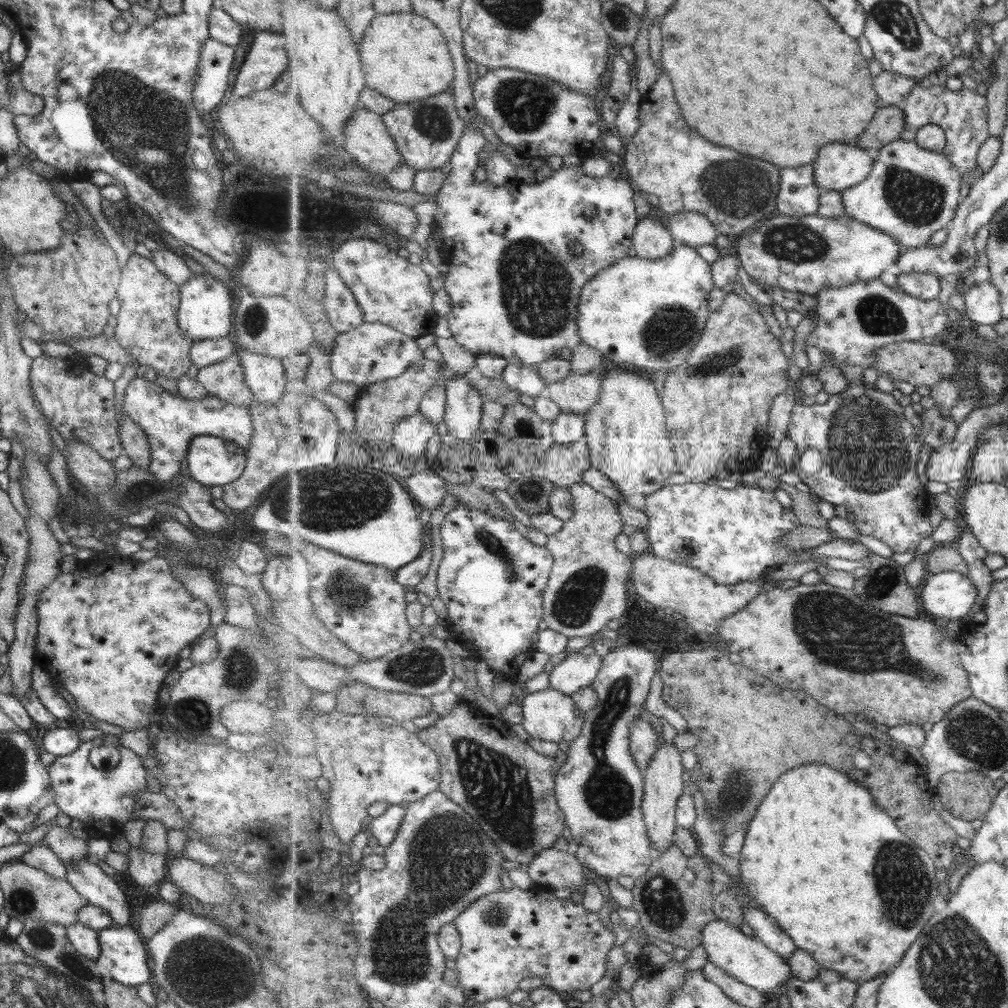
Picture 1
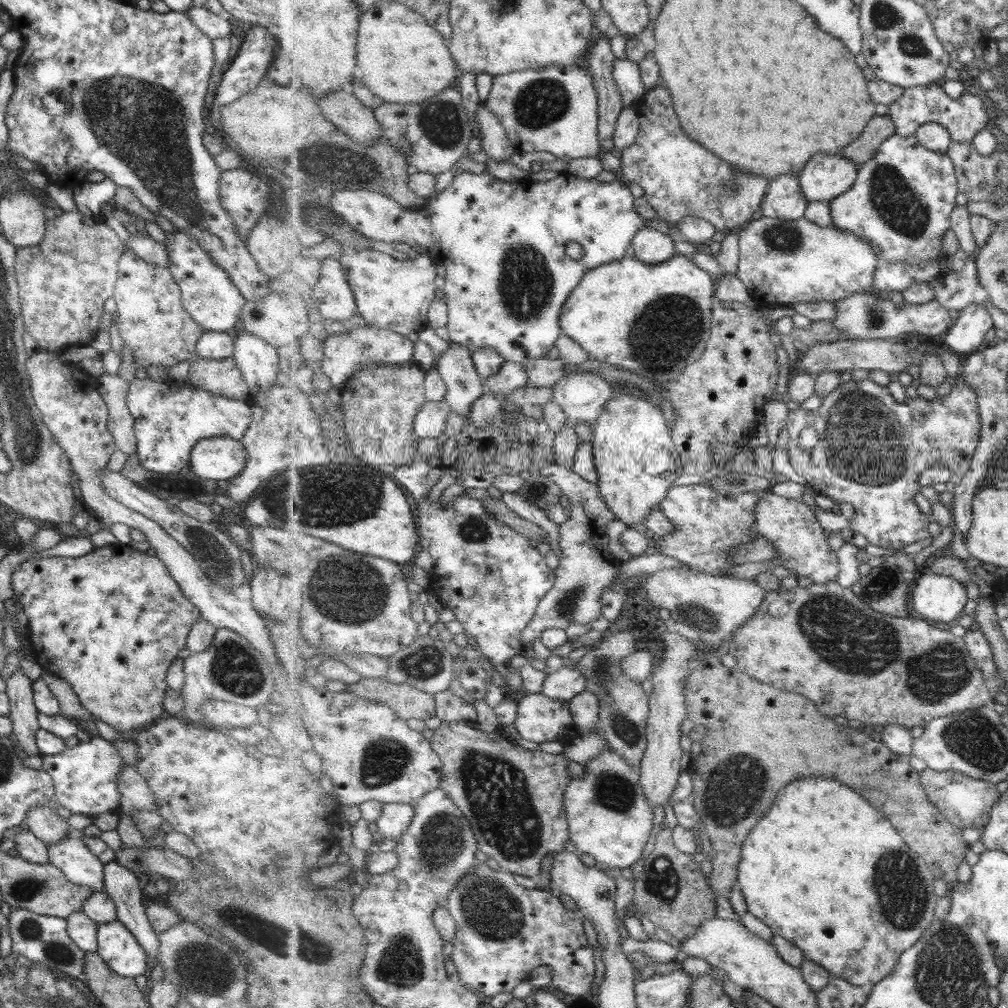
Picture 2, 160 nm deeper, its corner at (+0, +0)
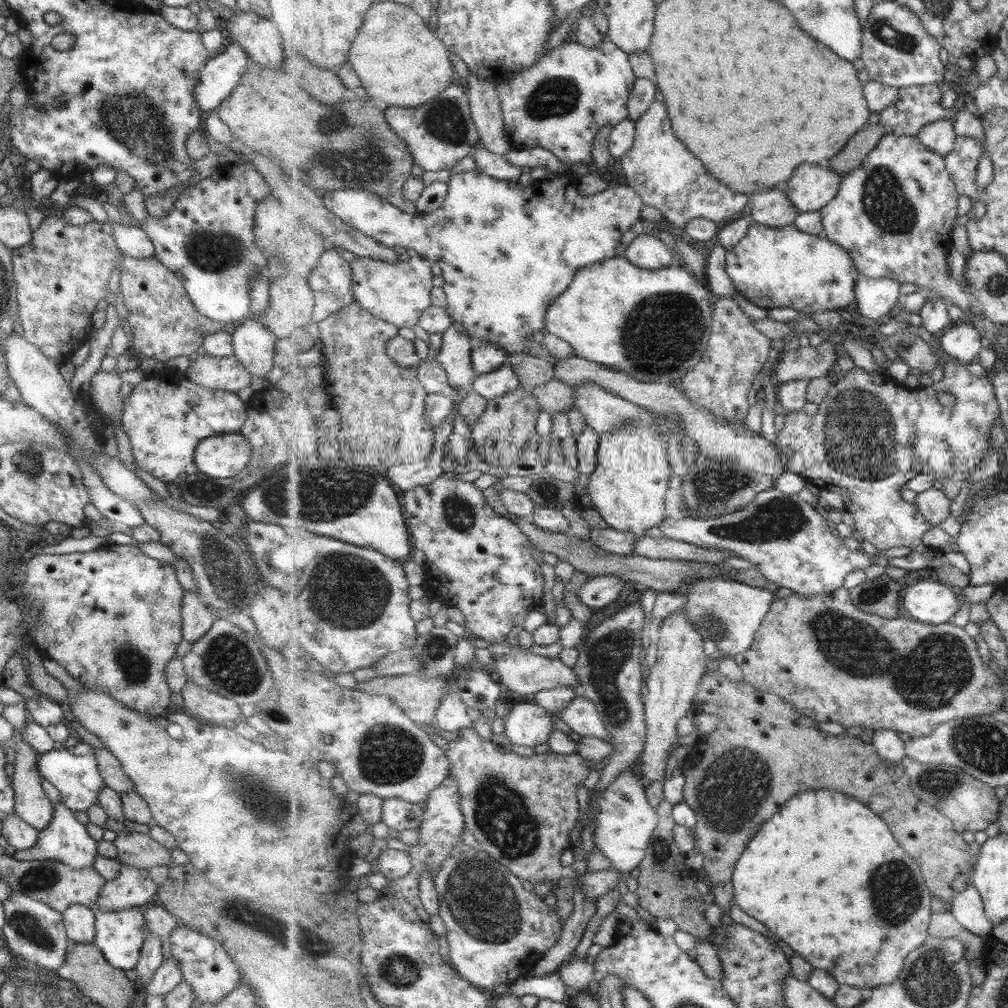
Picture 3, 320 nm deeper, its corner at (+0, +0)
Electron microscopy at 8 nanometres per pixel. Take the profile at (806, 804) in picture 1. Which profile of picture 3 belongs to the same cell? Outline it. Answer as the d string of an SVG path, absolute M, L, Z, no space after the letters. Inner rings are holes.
M823 789L793 796L787 808L751 838L731 881L734 901L741 910L763 922L809 964L831 973L840 984L867 990L893 984L902 975L906 958L929 938L933 894L919 863L899 845L883 817L839 791Z

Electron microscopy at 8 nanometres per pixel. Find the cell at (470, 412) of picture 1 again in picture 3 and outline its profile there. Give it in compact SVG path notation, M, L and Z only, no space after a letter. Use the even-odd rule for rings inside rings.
M451 326L442 333L441 347L433 353L447 372L450 386L463 396L474 390L478 378L472 363L472 347L473 340Z

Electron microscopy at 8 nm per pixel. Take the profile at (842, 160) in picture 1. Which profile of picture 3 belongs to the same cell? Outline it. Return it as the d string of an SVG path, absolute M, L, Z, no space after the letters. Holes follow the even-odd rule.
M803 164L784 191L800 214L820 211L838 195L843 176L827 166Z

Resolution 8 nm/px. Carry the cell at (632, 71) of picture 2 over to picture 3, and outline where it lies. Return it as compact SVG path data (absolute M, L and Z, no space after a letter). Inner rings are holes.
M570 38L558 47L553 47L547 54L544 54L533 66L521 70L520 73L505 81L505 79L498 80L498 88L500 90L500 97L502 98L502 111L504 114L504 120L506 124L506 136L512 142L512 146L515 149L530 149L530 148L546 148L551 150L553 154L557 155L557 161L562 167L568 168L572 164L578 162L585 162L585 160L591 160L592 150L594 145L594 138L597 133L608 124L619 124L622 120L628 118L629 115L629 94L635 88L636 80L638 76L634 73L634 68L630 63L630 56L628 52L625 52L622 48L619 48L613 41L605 40L605 42L597 48L589 48L579 41Z

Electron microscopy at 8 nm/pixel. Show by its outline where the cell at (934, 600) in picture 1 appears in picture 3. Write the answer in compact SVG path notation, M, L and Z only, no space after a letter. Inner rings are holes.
M927 579L919 580L907 588L902 605L911 619L925 624L940 625L951 623L962 601L958 589L940 581Z

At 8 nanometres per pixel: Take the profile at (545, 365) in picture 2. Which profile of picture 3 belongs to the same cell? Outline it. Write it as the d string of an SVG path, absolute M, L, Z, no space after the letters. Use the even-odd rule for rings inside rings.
M527 353L511 355L508 360L519 376L523 388L535 388L557 378L555 366L547 360L529 356Z

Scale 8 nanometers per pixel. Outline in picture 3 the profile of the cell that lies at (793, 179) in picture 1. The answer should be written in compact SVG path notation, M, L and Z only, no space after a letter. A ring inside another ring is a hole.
M778 185L771 190L757 192L753 196L748 215L753 222L782 228L794 224L800 213L784 191L784 185Z

